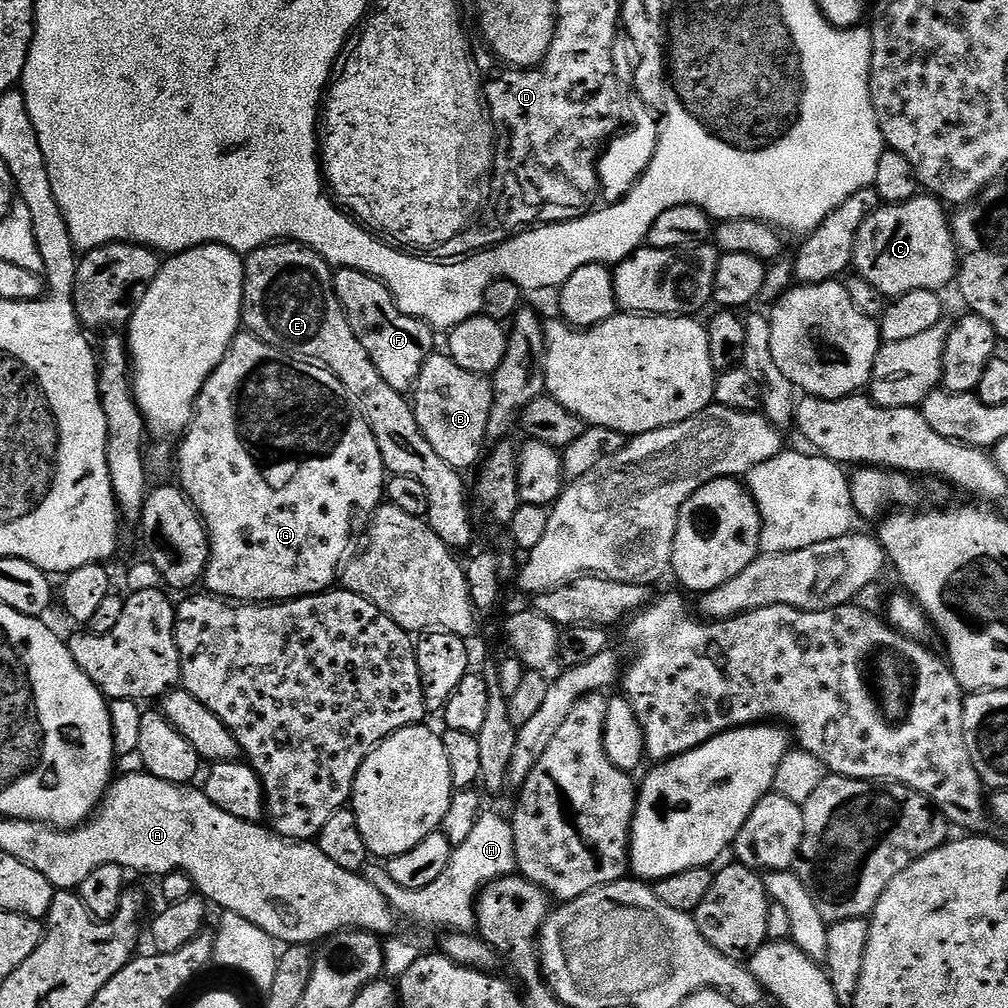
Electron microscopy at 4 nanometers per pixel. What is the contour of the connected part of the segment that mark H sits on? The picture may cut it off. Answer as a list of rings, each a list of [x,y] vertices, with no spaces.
[[[484,810],[481,811],[478,822],[474,822],[474,830],[470,830],[470,835],[466,837],[466,842],[453,847],[452,857],[446,866],[446,870],[442,870],[442,874],[438,874],[438,878],[434,878],[434,882],[430,882],[430,886],[422,886],[418,890],[410,890],[409,888],[398,886],[398,882],[394,882],[394,878],[390,878],[387,867],[380,862],[365,864],[362,875],[374,886],[378,886],[378,890],[382,890],[382,894],[390,902],[392,909],[403,919],[405,916],[406,919],[413,920],[414,923],[421,924],[424,928],[444,928],[443,930],[471,933],[476,928],[475,907],[476,898],[480,895],[480,891],[490,881],[497,880],[503,876],[511,876],[516,871],[514,834],[512,833],[511,823],[505,817],[503,820],[496,812]]]

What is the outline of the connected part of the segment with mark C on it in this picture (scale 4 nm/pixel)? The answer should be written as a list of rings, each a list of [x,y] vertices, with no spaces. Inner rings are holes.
[[[917,194],[912,200],[901,204],[884,204],[871,212],[862,222],[862,230],[858,230],[858,238],[854,246],[852,263],[855,275],[866,278],[870,286],[882,290],[886,298],[905,296],[914,290],[930,290],[940,292],[948,283],[958,276],[958,253],[956,239],[952,233],[949,213],[945,205],[931,194]]]

